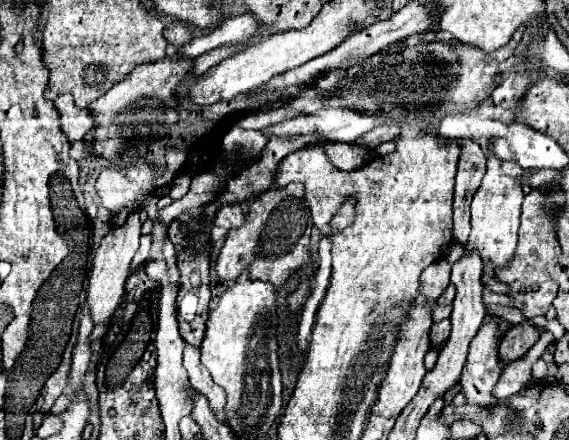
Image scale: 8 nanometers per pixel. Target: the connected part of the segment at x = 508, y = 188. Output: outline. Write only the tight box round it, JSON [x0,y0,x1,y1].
[466,154,524,272]

